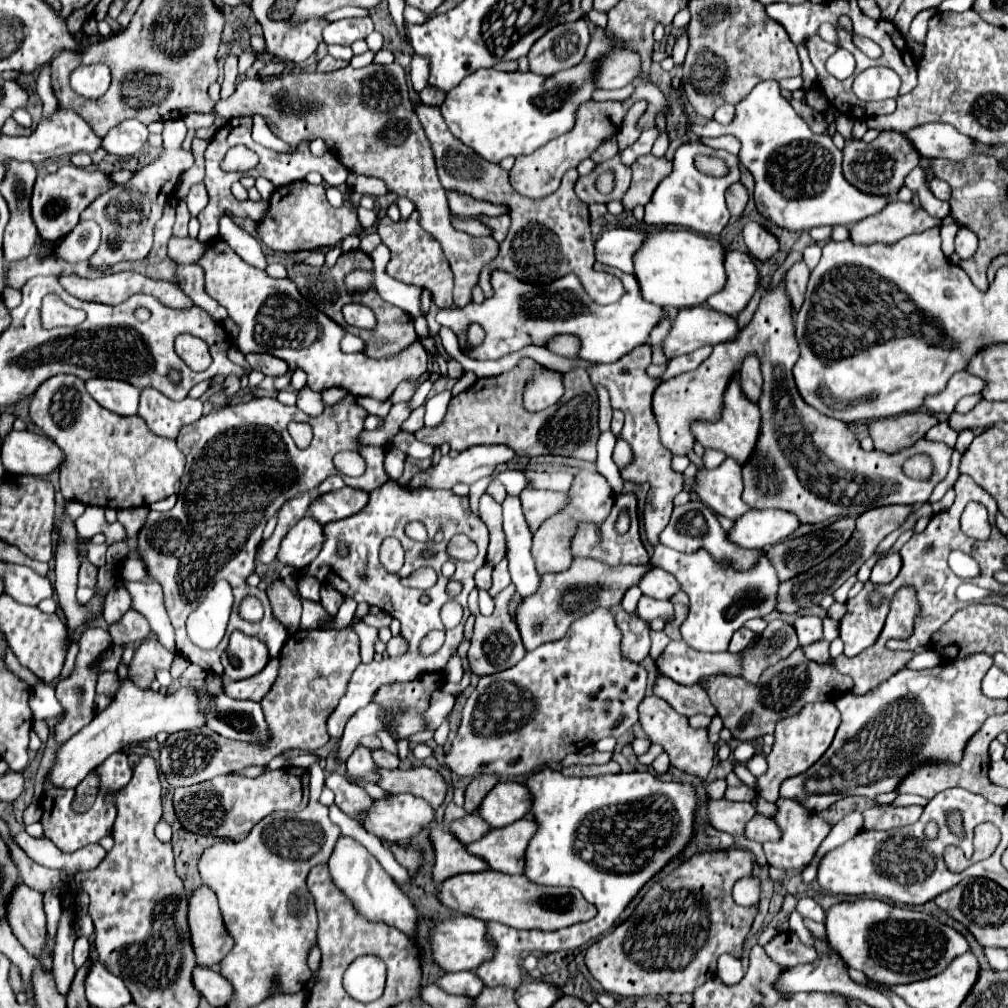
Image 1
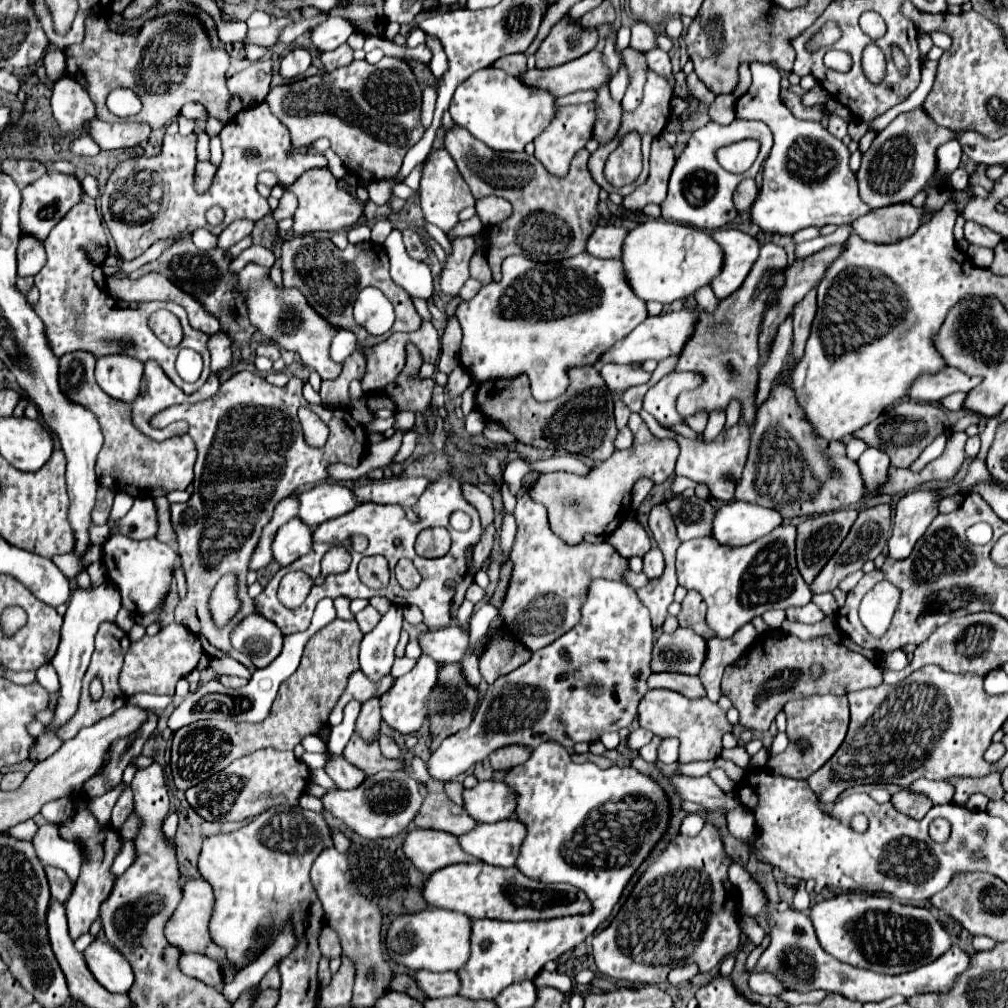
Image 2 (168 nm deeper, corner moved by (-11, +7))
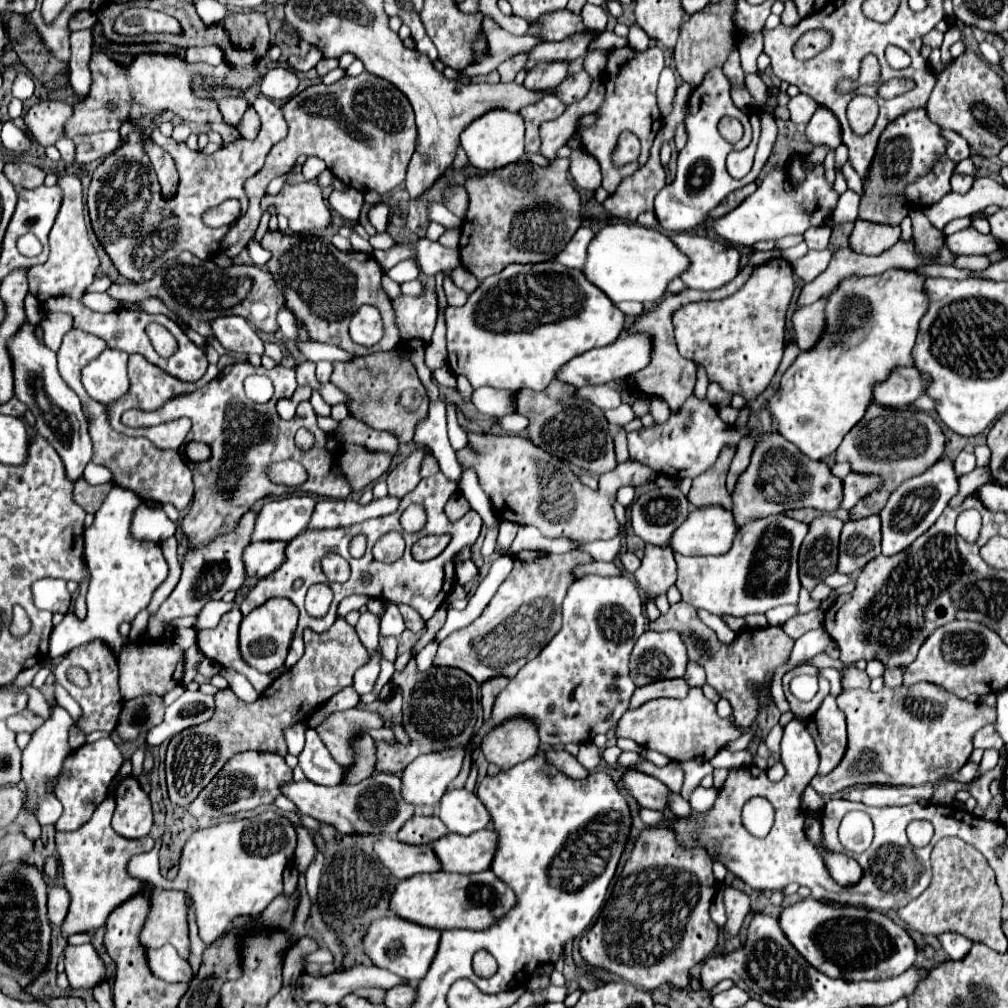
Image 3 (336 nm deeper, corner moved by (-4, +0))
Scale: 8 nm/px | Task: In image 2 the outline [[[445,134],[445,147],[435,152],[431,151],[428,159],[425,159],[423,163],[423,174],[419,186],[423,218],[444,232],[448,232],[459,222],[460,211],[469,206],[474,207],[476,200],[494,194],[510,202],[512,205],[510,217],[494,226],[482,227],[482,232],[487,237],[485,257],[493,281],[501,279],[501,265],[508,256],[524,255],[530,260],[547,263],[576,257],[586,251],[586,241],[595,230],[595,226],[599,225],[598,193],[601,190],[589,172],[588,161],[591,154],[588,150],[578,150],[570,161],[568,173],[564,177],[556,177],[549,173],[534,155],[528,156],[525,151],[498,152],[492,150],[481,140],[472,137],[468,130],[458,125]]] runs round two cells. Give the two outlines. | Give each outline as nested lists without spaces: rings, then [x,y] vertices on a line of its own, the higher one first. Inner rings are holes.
[[[458,125],[445,134],[445,150],[456,161],[457,170],[470,186],[474,198],[479,200],[494,194],[512,205],[510,217],[494,226],[482,227],[487,237],[485,257],[493,281],[501,279],[501,265],[508,256],[524,255],[530,260],[547,263],[576,257],[586,251],[586,241],[599,225],[598,193],[601,190],[589,172],[591,154],[588,150],[578,150],[570,161],[568,173],[556,177],[534,155],[528,156],[525,151],[492,150]]]
[[[445,147],[435,152],[431,151],[428,159],[425,159],[419,192],[423,218],[430,224],[438,226],[444,232],[448,232],[456,226],[456,223],[459,222],[458,214],[460,214],[461,210],[469,206],[474,207],[476,204],[476,199],[472,195],[470,186],[465,182],[460,170],[457,170],[456,161],[445,150]]]

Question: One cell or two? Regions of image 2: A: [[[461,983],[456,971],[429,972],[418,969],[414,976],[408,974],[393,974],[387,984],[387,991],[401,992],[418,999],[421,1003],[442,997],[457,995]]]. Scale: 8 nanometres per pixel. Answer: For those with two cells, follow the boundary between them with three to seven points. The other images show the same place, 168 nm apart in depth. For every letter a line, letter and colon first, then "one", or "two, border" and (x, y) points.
A: two, border (413, 976), (413, 980), (419, 990), (427, 999)

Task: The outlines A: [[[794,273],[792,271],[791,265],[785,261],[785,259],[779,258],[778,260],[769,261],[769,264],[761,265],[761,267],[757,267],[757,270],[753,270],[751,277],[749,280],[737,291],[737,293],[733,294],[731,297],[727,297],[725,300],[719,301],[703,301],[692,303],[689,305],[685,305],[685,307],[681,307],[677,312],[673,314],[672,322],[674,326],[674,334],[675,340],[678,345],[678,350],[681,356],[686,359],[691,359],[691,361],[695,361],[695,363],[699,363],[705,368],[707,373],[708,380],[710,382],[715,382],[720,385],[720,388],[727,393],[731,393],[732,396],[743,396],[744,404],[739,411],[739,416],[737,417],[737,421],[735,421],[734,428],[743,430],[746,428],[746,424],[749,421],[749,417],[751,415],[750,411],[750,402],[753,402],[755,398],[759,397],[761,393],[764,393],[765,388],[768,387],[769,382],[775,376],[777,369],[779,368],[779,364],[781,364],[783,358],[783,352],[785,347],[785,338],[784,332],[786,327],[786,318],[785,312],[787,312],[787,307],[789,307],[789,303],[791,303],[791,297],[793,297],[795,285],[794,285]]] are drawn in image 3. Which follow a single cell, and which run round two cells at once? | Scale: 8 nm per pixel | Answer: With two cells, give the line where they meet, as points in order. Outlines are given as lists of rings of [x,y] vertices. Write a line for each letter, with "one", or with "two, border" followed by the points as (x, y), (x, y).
A: one

